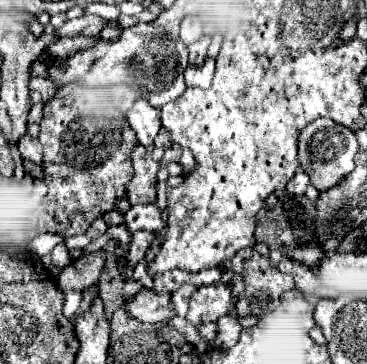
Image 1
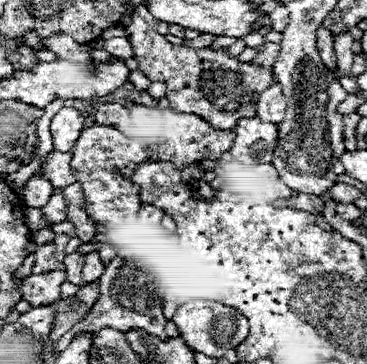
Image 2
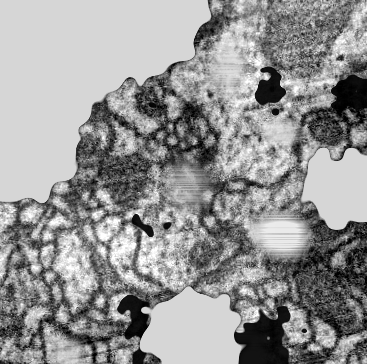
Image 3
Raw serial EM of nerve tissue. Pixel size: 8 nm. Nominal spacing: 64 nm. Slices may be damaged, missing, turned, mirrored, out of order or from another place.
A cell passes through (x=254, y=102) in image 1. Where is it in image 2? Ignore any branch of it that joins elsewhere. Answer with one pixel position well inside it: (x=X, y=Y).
(x=237, y=250)

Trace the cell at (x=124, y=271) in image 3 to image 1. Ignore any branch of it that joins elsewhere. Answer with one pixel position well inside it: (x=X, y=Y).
(x=139, y=248)

